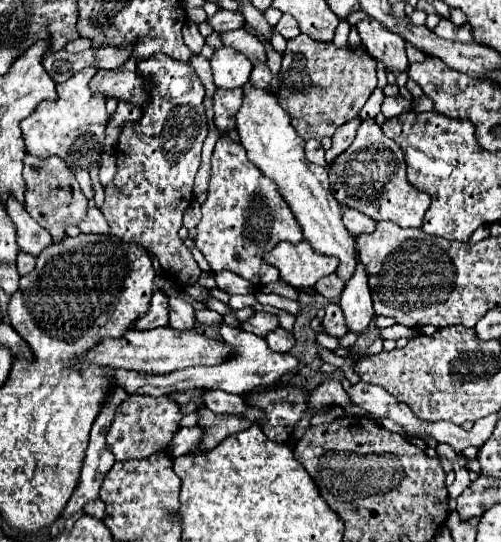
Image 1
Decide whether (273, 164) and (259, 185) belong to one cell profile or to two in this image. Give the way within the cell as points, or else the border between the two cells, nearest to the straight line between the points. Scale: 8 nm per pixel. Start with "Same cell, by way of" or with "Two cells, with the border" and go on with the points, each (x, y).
Two cells, with the border (240, 143), (246, 149), (248, 159), (268, 179), (271, 179), (277, 185), (281, 198), (290, 208), (290, 211)

